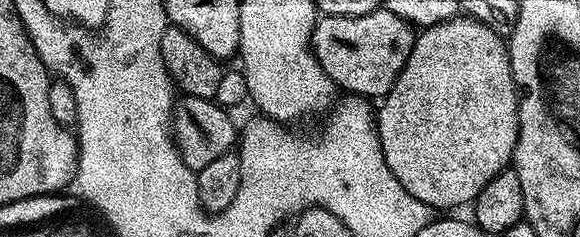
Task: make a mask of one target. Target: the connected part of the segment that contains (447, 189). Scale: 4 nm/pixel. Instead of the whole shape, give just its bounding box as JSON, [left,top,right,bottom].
[375,17,520,209]

